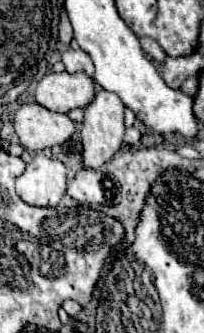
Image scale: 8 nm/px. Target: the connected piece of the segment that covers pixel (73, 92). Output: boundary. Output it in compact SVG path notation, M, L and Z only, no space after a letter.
M84 71L78 73L48 73L36 89L36 101L50 111L68 113L76 107L86 109L94 99L94 79Z

